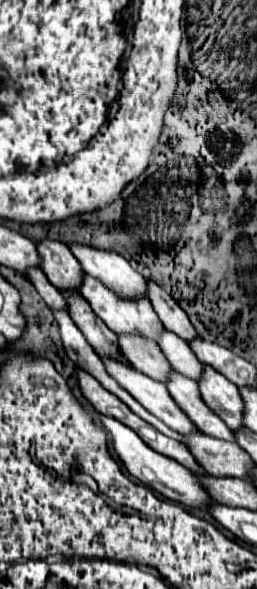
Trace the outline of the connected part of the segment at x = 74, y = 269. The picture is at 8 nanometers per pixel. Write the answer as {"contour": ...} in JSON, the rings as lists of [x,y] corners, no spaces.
{"contour":[[[38,241],[36,251],[40,255],[40,269],[58,289],[74,289],[78,291],[80,281],[80,263],[74,255],[70,255],[68,247],[60,241]]]}

